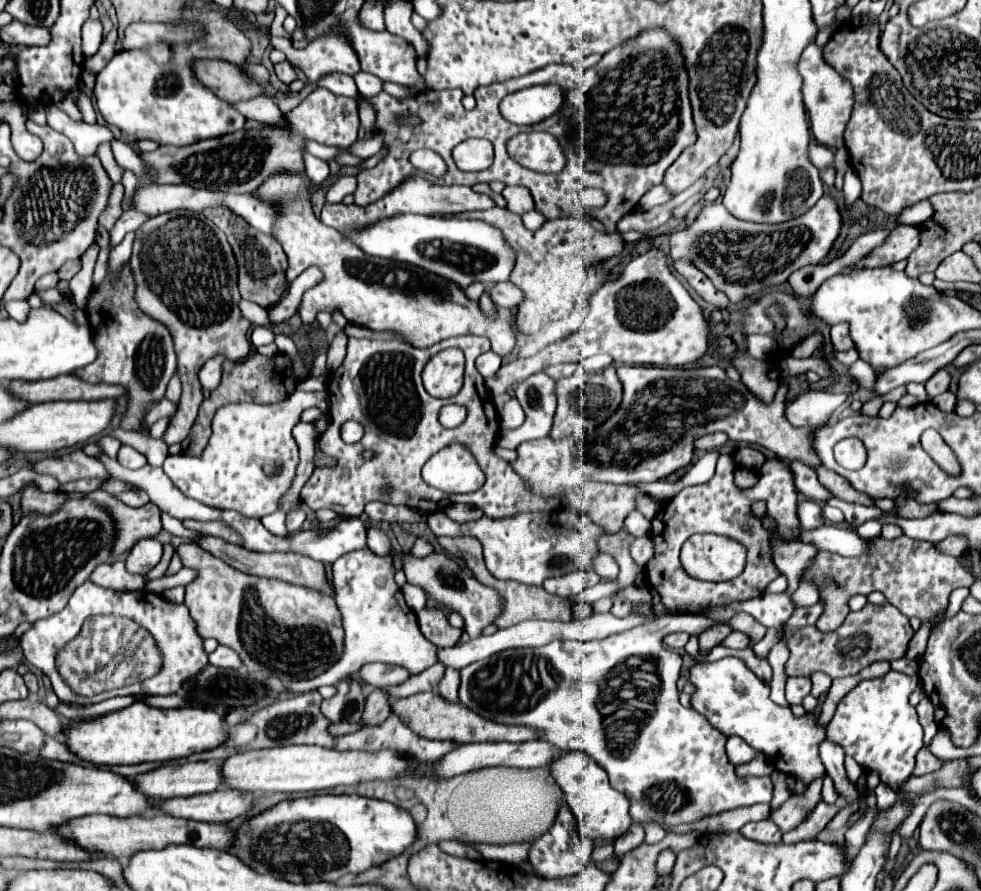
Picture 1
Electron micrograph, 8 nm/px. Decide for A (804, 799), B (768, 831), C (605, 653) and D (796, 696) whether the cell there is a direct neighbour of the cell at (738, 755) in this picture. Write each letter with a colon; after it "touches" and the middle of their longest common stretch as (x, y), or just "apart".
A: apart
B: apart
C: touches (727, 754)
D: apart

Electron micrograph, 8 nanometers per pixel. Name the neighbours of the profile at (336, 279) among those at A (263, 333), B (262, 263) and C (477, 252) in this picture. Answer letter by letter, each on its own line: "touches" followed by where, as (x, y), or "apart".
A: apart
B: touches (285, 255)
C: touches (401, 261)

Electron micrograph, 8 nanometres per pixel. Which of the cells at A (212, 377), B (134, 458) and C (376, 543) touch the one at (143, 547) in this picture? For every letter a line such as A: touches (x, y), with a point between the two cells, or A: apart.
A: apart
B: apart
C: apart

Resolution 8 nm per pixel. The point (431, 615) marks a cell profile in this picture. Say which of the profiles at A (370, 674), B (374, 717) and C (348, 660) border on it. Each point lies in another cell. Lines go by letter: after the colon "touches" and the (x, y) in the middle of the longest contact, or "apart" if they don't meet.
A: apart
B: apart
C: touches (423, 634)

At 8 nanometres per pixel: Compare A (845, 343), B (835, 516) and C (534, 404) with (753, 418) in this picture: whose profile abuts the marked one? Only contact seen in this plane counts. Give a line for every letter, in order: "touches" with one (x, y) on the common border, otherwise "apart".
A: apart
B: apart
C: touches (531, 439)

